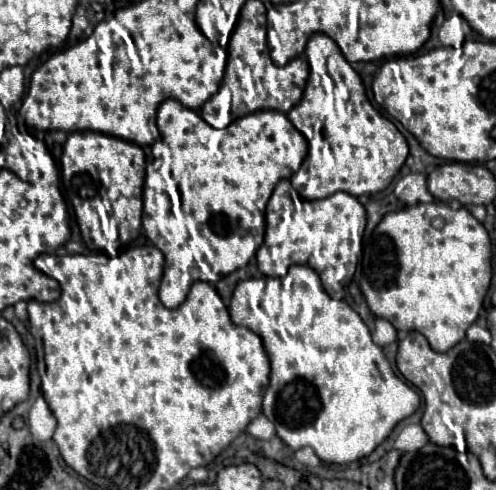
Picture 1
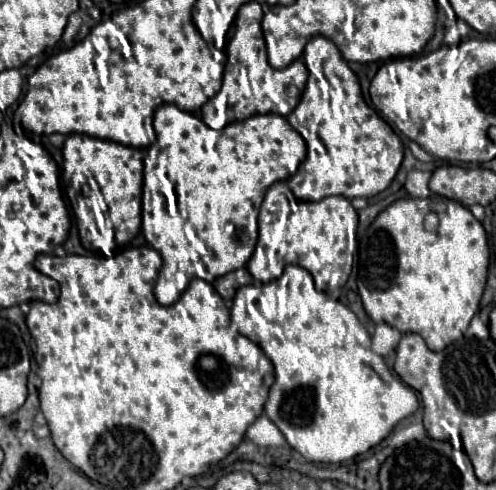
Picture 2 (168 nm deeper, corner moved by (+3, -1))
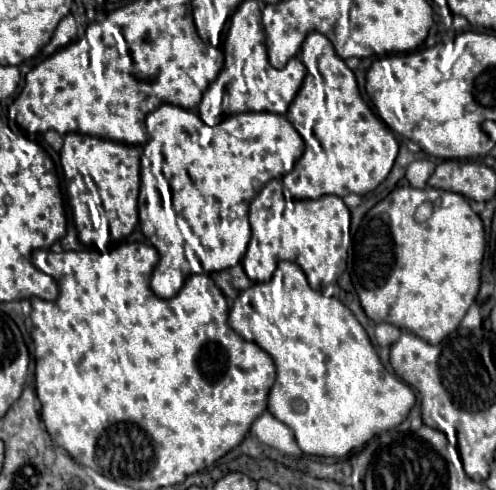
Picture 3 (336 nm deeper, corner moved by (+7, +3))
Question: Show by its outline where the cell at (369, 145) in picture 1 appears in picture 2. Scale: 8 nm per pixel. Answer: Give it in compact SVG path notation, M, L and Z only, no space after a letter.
M314 36L306 44L302 60L310 74L306 90L288 116L288 122L306 140L308 154L300 170L288 178L290 190L304 202L318 202L336 194L348 200L380 194L390 186L403 161L404 146L400 138L372 108L368 108L356 74L346 66L346 60L332 40Z

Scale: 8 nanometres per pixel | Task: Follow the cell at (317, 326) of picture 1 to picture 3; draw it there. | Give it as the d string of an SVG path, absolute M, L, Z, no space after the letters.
M278 262L270 282L252 284L248 290L240 292L230 310L228 324L238 336L256 342L272 356L276 364L276 382L268 396L268 410L294 432L304 454L346 456L376 434L396 428L416 402L414 390L382 366L366 330L354 314L338 298L326 298L318 290L312 290L304 272L292 262Z

